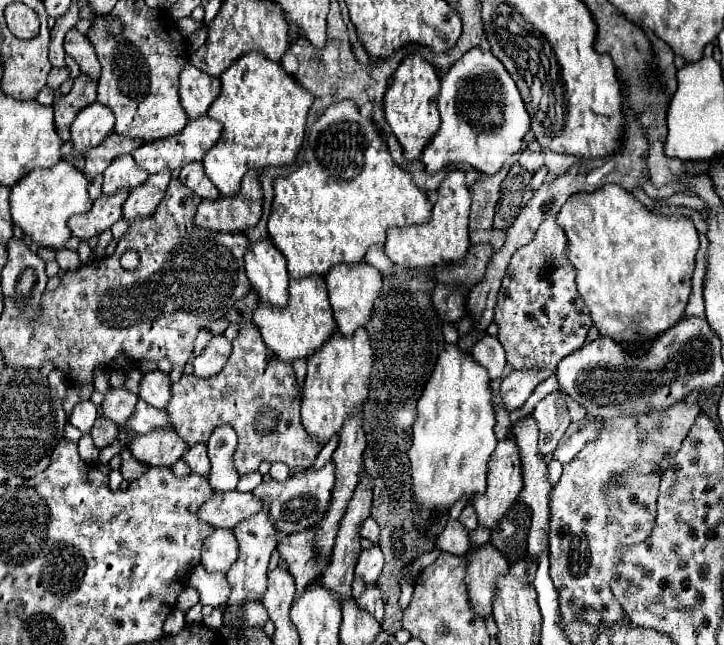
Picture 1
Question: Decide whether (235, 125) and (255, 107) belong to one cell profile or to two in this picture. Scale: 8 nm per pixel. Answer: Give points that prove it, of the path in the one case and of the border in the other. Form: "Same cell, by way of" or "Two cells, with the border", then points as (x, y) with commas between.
Same cell, by way of (239, 124)

